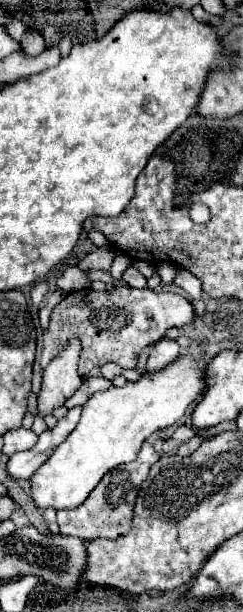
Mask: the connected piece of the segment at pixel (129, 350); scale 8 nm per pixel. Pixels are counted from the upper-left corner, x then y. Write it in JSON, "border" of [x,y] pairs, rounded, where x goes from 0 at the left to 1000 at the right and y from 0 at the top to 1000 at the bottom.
{"border":[[[477,466],[461,475],[296,475],[222,502],[206,518],[206,534],[173,557],[173,603],[198,590],[239,580],[288,554],[321,554],[337,564],[321,609],[354,616],[387,600],[420,600],[453,590],[494,593],[510,603],[551,603],[568,593],[568,577],[634,557],[658,557],[700,534],[765,534],[798,528],[807,511],[790,495],[733,479],[551,472],[527,466]]]}

